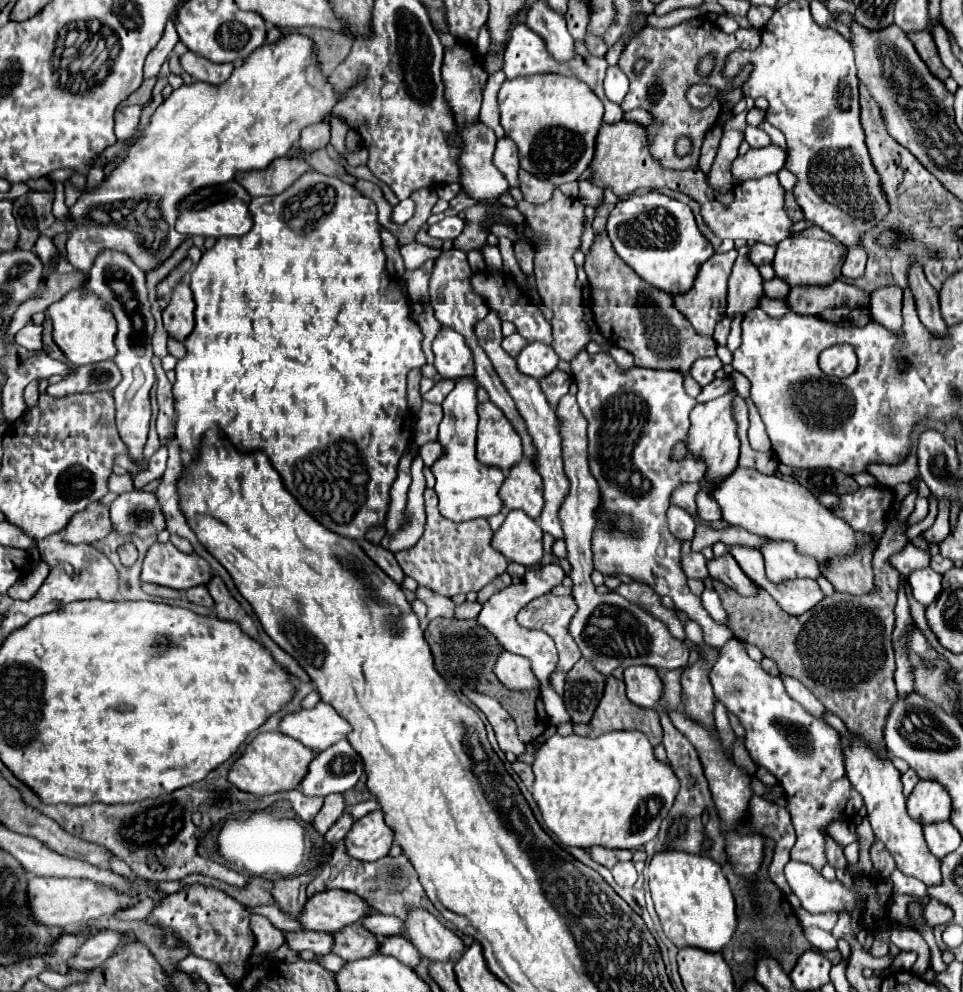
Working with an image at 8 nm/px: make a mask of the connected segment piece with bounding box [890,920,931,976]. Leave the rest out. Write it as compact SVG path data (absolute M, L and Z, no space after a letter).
M892 920L893 927L890 934L891 942L901 951L914 951L918 954L915 965L912 966L911 972L915 975L922 976L930 966L930 949L923 937L914 927L905 928L901 924Z

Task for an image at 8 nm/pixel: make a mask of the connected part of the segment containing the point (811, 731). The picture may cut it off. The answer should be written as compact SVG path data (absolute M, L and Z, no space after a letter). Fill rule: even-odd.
M736 640L720 648L720 656L710 670L710 682L716 698L734 712L746 728L746 750L752 760L768 768L784 788L786 808L798 836L790 852L792 860L808 862L816 870L822 870L826 864L828 826L834 820L852 820L864 806L862 796L846 778L838 732L792 700L782 678L764 672L760 662L750 660Z

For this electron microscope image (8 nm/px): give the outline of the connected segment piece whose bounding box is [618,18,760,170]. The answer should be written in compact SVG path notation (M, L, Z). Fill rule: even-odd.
M692 18L692 20L686 20L686 22L682 22L674 28L668 28L668 30L644 28L624 48L624 52L620 54L618 66L628 76L630 90L624 98L624 102L620 104L620 108L624 112L630 112L634 108L644 108L646 112L652 114L654 124L660 124L660 126L648 126L646 132L648 132L648 140L650 140L648 142L650 154L652 154L654 160L658 160L658 164L662 164L662 168L666 168L666 170L686 170L686 168L698 166L702 140L704 140L706 132L718 120L718 116L720 116L718 112L722 112L720 98L716 98L708 108L692 108L686 100L688 88L694 86L694 84L710 84L710 86L716 86L718 90L728 90L732 86L742 86L748 80L748 74L752 72L752 64L748 64L748 68L742 68L740 76L734 78L734 80L722 78L724 64L734 50L756 50L758 46L760 46L760 30L756 30L756 28L736 30L734 34L724 34L708 18ZM710 52L714 52L718 56L716 72L708 78L700 78L696 74L696 64L700 62L700 58L704 54L710 54ZM642 58L648 60L648 66L642 72L642 76L634 76L632 66L634 66L634 62L638 62ZM680 136L690 136L692 138L692 152L684 158L678 158L674 154L674 144Z

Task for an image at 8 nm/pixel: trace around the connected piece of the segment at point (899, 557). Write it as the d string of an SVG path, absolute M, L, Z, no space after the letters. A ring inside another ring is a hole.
M906 546L898 554L892 554L888 562L900 572L900 580L908 580L910 572L926 568L930 564L930 554L928 552L918 552L914 546Z

